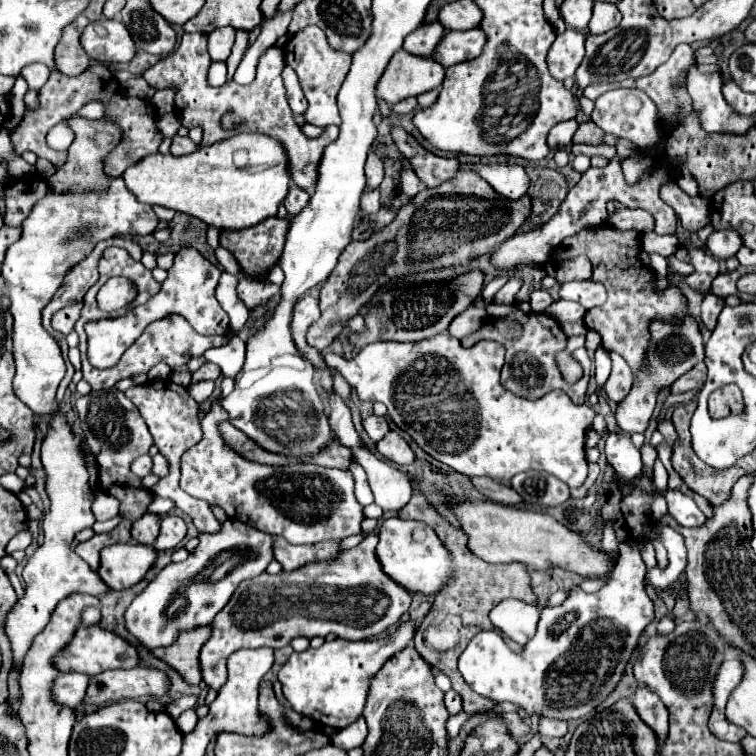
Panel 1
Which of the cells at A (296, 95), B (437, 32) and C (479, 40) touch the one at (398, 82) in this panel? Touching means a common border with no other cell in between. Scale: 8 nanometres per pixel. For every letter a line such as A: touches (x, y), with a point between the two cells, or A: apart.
A: apart
B: touches (416, 53)
C: touches (438, 62)

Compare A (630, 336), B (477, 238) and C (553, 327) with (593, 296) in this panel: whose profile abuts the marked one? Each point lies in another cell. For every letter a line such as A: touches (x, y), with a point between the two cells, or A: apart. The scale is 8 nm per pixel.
A: touches (605, 291)
B: apart
C: apart

